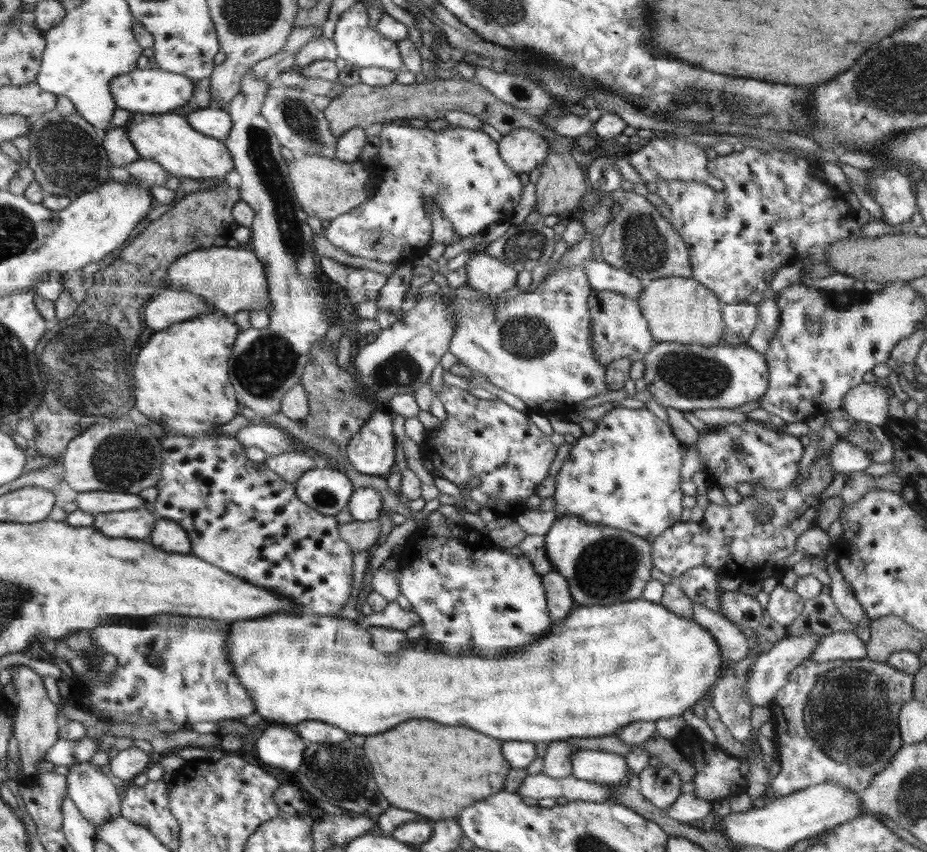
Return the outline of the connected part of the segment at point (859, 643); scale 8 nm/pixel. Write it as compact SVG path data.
M839 632L822 637L809 659L821 663L827 660L863 659L866 656L865 643L855 632Z

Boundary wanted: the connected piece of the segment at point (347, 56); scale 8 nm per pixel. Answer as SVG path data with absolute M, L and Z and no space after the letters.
M358 1L340 15L336 23L333 39L340 58L343 58L351 67L378 67L400 72L405 66L398 51L398 43L383 37L376 28L368 26L368 13L364 3Z

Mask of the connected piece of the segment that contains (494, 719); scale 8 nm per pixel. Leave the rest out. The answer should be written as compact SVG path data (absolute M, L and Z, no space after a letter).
M644 598L631 600L630 602L612 605L586 605L574 607L570 614L563 620L553 623L550 632L538 642L528 646L519 646L513 652L509 652L499 658L480 658L479 656L450 656L444 654L439 647L427 638L422 637L416 643L406 646L396 652L378 652L370 644L370 636L367 629L360 622L338 618L336 616L315 614L310 615L290 614L279 612L266 618L252 618L250 620L238 620L229 623L229 638L227 638L227 659L231 662L232 672L238 677L238 682L246 688L246 692L254 702L254 713L262 718L262 725L278 724L294 727L298 723L308 720L316 720L322 723L337 726L346 731L350 736L378 735L378 732L386 732L394 728L400 722L411 719L430 718L448 724L448 726L468 726L482 734L500 741L522 741L530 743L551 744L553 741L565 740L566 738L590 738L598 736L610 736L616 734L620 728L637 721L656 721L660 718L671 718L682 715L686 710L692 709L698 701L704 700L710 687L719 681L721 675L721 652L717 640L702 625L699 625L692 617L683 617L672 612L661 604L648 601Z

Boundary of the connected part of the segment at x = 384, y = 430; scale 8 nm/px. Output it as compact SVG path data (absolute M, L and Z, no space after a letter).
M375 411L360 427L360 430L347 442L343 454L359 473L387 477L396 468L396 461L394 460L396 443L393 433L393 418L390 417L388 411Z

